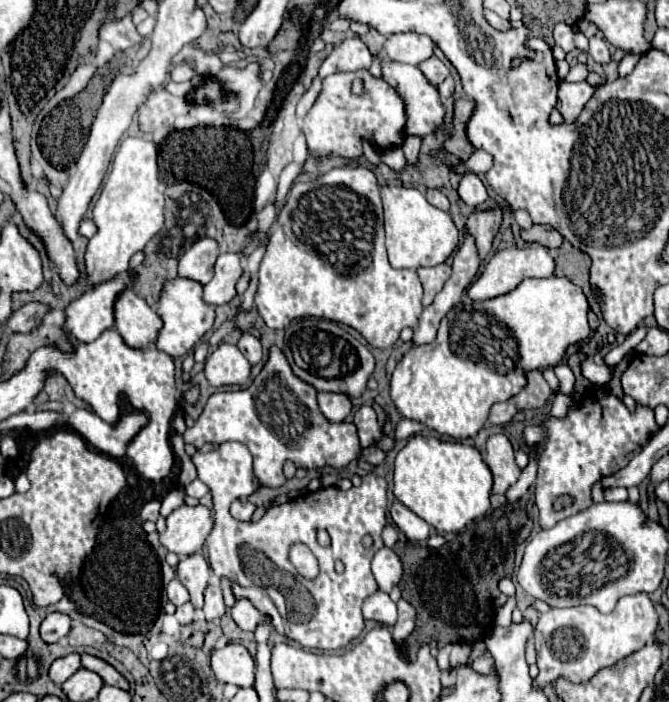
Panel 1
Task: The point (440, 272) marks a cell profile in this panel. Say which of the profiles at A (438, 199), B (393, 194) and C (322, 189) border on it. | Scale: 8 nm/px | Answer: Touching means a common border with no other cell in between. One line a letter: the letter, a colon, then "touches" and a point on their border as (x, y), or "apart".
A: apart
B: touches (430, 265)
C: touches (422, 288)

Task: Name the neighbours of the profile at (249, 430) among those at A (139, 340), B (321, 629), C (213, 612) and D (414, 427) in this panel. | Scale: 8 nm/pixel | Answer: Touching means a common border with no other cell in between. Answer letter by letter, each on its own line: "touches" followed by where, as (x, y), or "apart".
A: apart
B: touches (249, 451)
C: apart
D: apart

